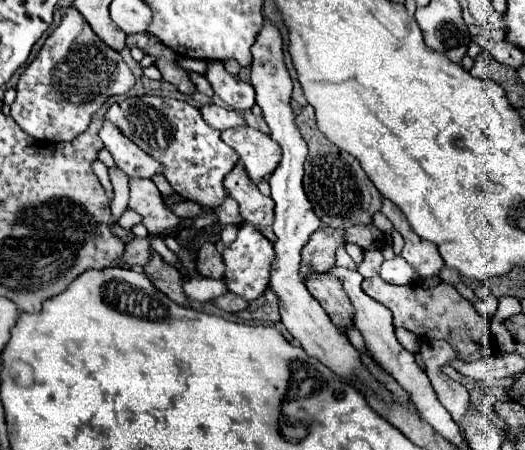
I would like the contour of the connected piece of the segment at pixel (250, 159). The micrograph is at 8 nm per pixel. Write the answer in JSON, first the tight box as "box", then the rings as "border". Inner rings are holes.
{"box":[221,128,279,180],"border":[[[227,128],[221,132],[221,140],[241,156],[241,162],[253,180],[267,178],[275,170],[275,164],[279,164],[279,146],[269,134],[257,128]]]}

